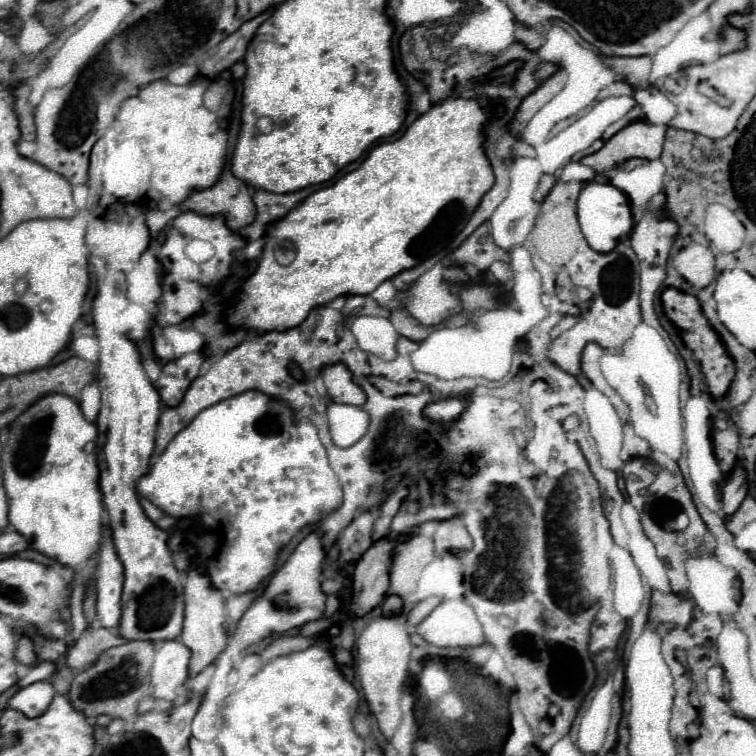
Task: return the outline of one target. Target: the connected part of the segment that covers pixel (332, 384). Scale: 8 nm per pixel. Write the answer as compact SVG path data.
M343 364L323 368L321 378L333 402L353 404L353 406L361 406L365 402L365 392L357 384L353 384L351 372Z

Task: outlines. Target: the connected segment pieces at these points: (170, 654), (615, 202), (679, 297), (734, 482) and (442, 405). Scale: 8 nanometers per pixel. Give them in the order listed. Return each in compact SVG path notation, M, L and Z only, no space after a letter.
M179 642L153 644L155 662L151 668L151 698L175 702L177 688L189 678L189 650Z
M591 182L591 184L585 184L581 194L579 194L579 200L577 200L577 218L579 218L579 226L581 226L581 232L587 240L587 244L595 250L595 252L611 252L617 242L627 236L633 228L633 214L631 214L631 204L627 200L627 196L617 190L615 186L611 186L609 182L605 184L597 184L597 182Z
M665 288L665 292L661 294L661 302L663 302L665 314L669 316L669 320L681 330L685 346L693 352L693 356L701 364L701 372L705 374L709 394L713 398L723 398L727 394L727 390L729 390L731 380L733 380L733 360L727 354L727 350L723 348L723 344L719 342L717 332L713 332L713 328L707 324L697 298L693 294L681 292L677 288Z
M735 468L723 488L723 514L725 514L725 518L729 518L739 508L739 504L745 500L745 494L747 494L745 472L741 468Z
M447 398L447 400L441 400L441 402L435 402L435 404L429 404L423 414L431 420L439 420L439 422L451 422L455 420L461 412L465 410L465 402L459 400L459 398Z

